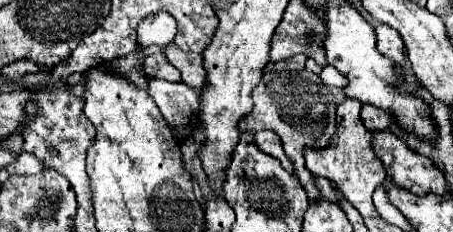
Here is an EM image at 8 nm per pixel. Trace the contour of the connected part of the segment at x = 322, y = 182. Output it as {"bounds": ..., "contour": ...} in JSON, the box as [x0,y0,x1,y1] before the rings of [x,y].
{"bounds":[314,175,339,205],"contour":[[[314,175],[314,185],[320,189],[320,193],[324,193],[324,197],[326,197],[326,199],[330,199],[330,201],[338,203],[339,205],[338,197],[334,195],[332,185],[330,185],[330,181],[328,181],[326,177],[316,177],[316,175]]]}

